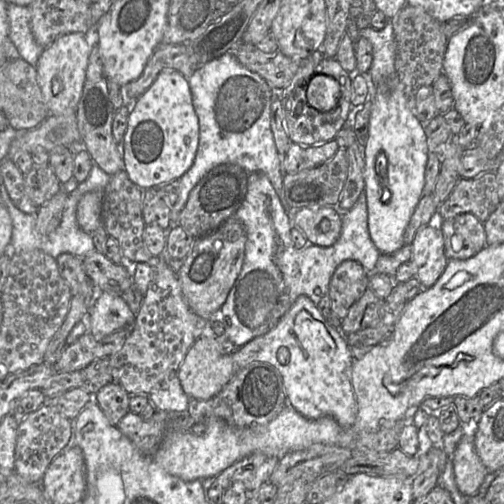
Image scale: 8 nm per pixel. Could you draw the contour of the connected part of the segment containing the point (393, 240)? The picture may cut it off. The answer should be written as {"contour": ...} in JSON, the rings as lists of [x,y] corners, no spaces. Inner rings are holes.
{"contour":[[[398,78],[386,92],[376,89],[370,99],[368,140],[364,146],[368,229],[380,254],[392,254],[405,245],[405,230],[422,197],[429,150],[423,125],[411,112]]]}

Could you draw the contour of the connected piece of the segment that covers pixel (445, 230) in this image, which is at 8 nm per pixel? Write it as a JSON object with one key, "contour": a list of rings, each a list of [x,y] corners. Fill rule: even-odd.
{"contour":[[[471,213],[437,221],[444,239],[444,252],[448,260],[467,260],[486,246],[484,225]]]}

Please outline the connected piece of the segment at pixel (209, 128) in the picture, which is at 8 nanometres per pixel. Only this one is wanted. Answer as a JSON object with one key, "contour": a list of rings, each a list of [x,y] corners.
{"contour":[[[231,49],[222,56],[199,67],[189,78],[192,102],[199,120],[199,144],[191,167],[180,178],[180,194],[177,202],[171,207],[170,224],[164,229],[166,238],[169,232],[179,226],[179,215],[185,207],[190,192],[198,182],[215,166],[231,163],[242,167],[247,173],[263,172],[270,180],[281,204],[288,212],[290,219],[295,211],[289,209],[283,190],[282,157],[278,154],[271,129],[271,104],[275,90],[259,74],[243,66]]]}

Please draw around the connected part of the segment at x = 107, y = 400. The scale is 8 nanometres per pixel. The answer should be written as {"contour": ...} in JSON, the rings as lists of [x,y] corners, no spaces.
{"contour":[[[114,381],[103,386],[94,395],[94,400],[114,426],[117,426],[129,411],[129,398],[129,393]]]}

